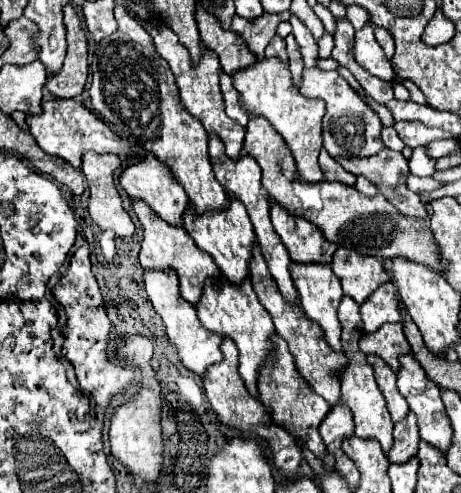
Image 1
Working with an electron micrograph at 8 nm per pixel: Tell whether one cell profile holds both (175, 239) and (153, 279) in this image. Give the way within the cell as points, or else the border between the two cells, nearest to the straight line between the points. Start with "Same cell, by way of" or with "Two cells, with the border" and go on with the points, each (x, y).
Two cells, with the border (143, 269), (174, 269), (179, 278), (179, 289), (182, 298), (196, 307)

